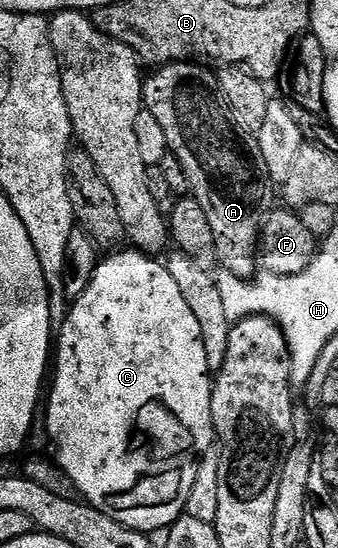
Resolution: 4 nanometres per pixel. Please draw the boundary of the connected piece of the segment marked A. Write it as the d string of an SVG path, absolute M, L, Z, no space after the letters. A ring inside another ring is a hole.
M181 60L153 69L151 73L144 78L143 109L149 110L154 120L162 124L168 149L182 164L182 172L186 172L191 197L196 198L198 204L202 204L202 212L206 212L206 221L214 231L217 263L234 276L251 279L258 270L260 232L266 211L273 205L274 189L268 177L266 160L262 160L259 141L255 137L245 136L234 125L220 96L219 77L207 65Z

